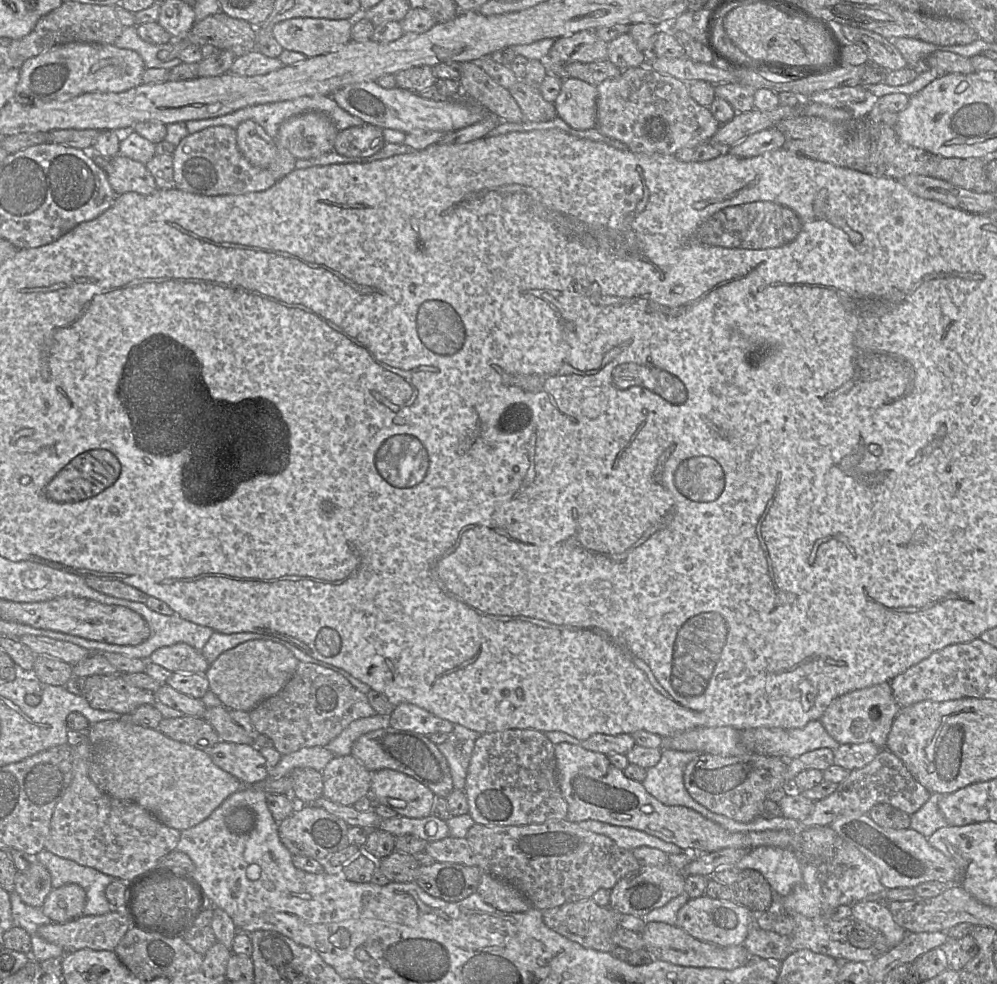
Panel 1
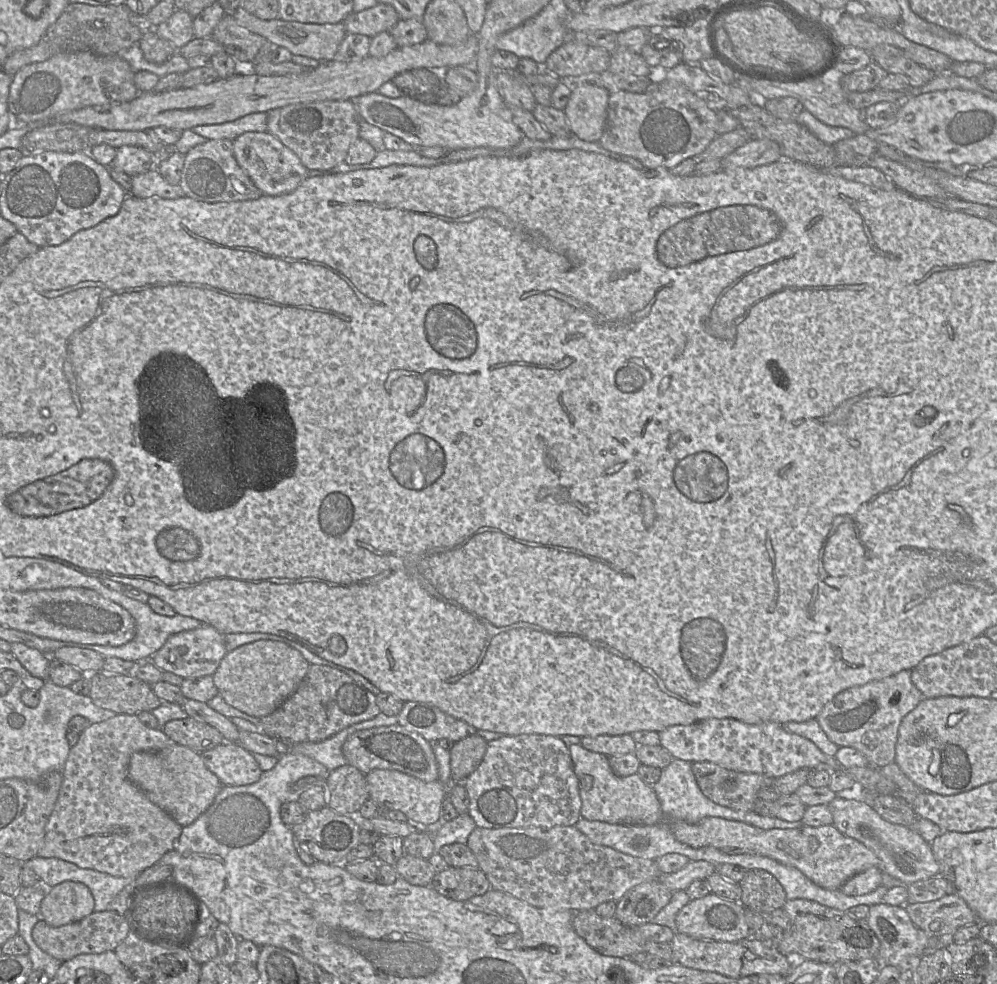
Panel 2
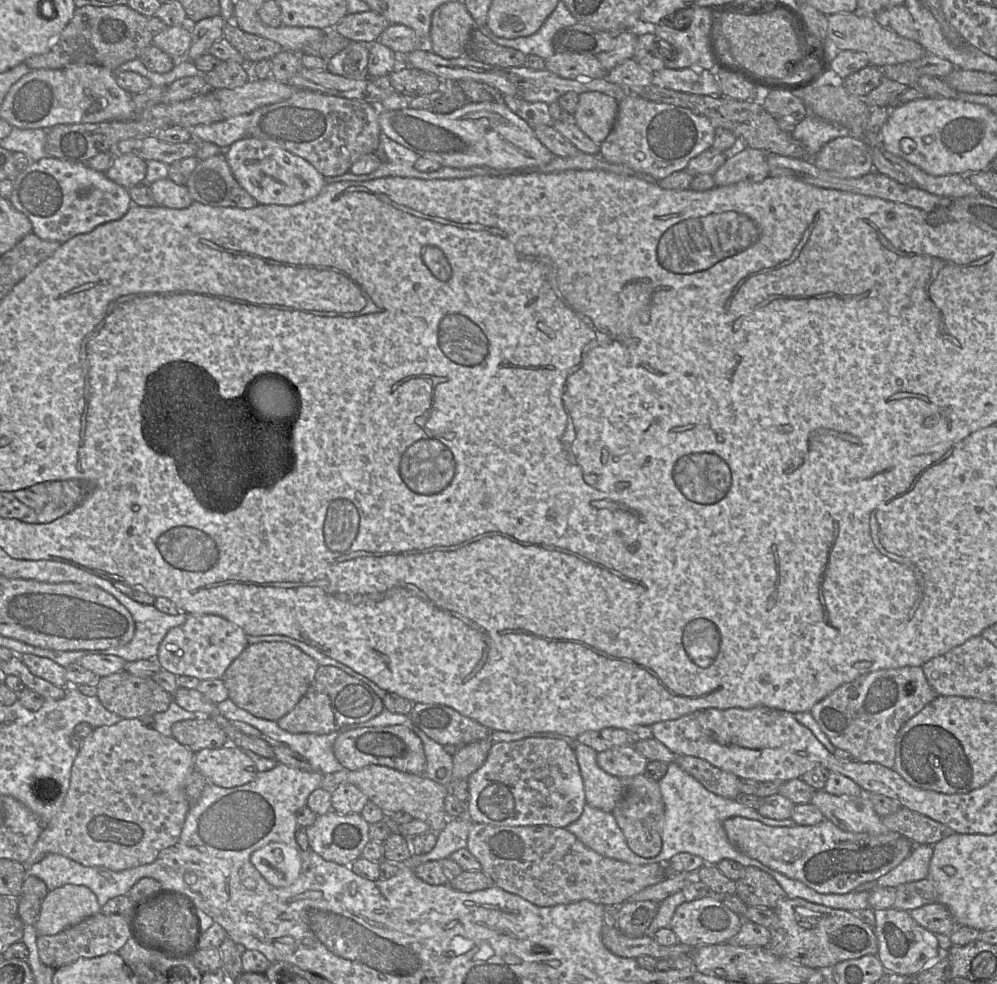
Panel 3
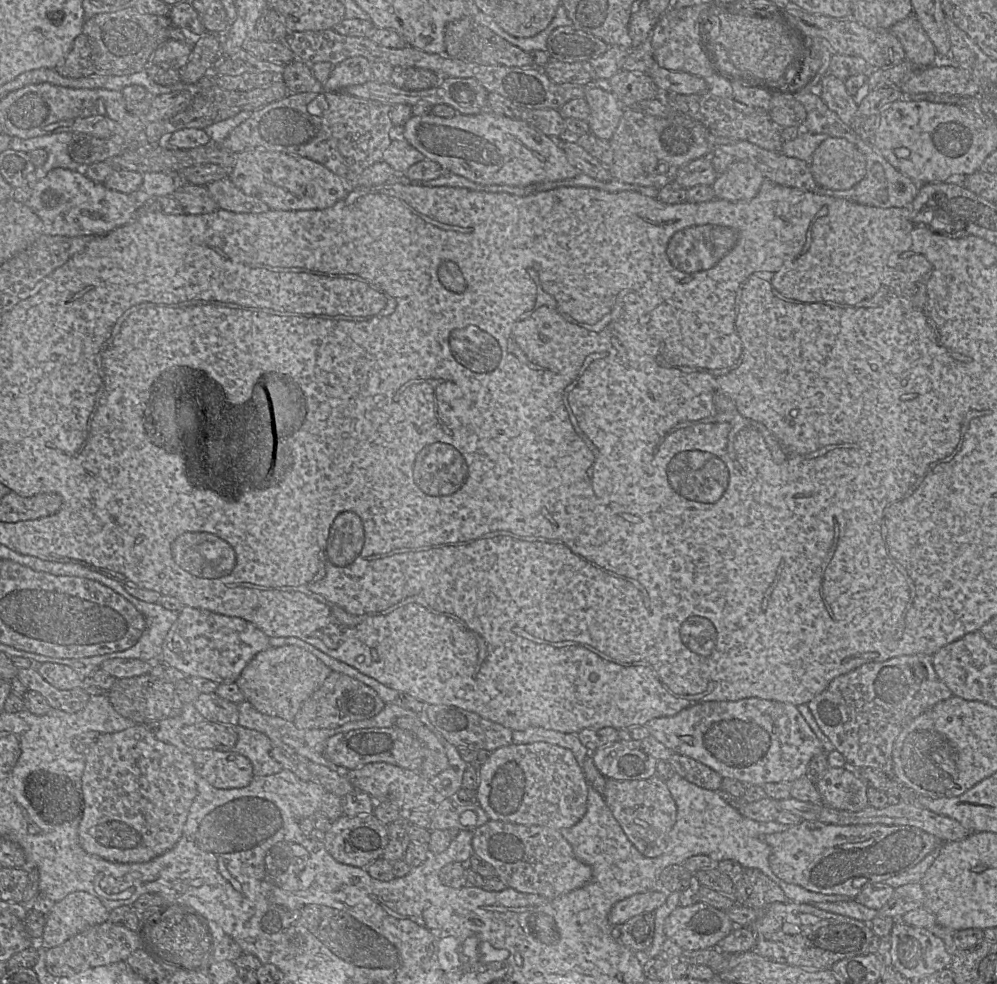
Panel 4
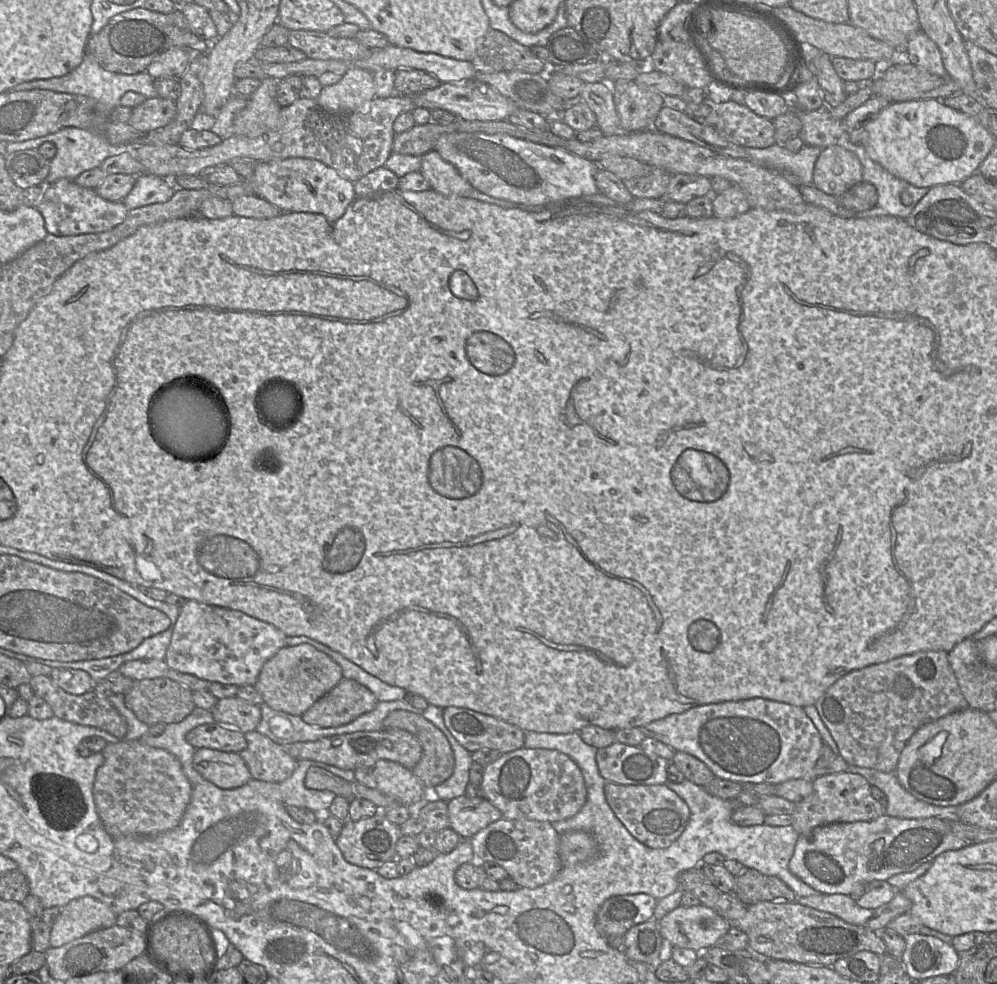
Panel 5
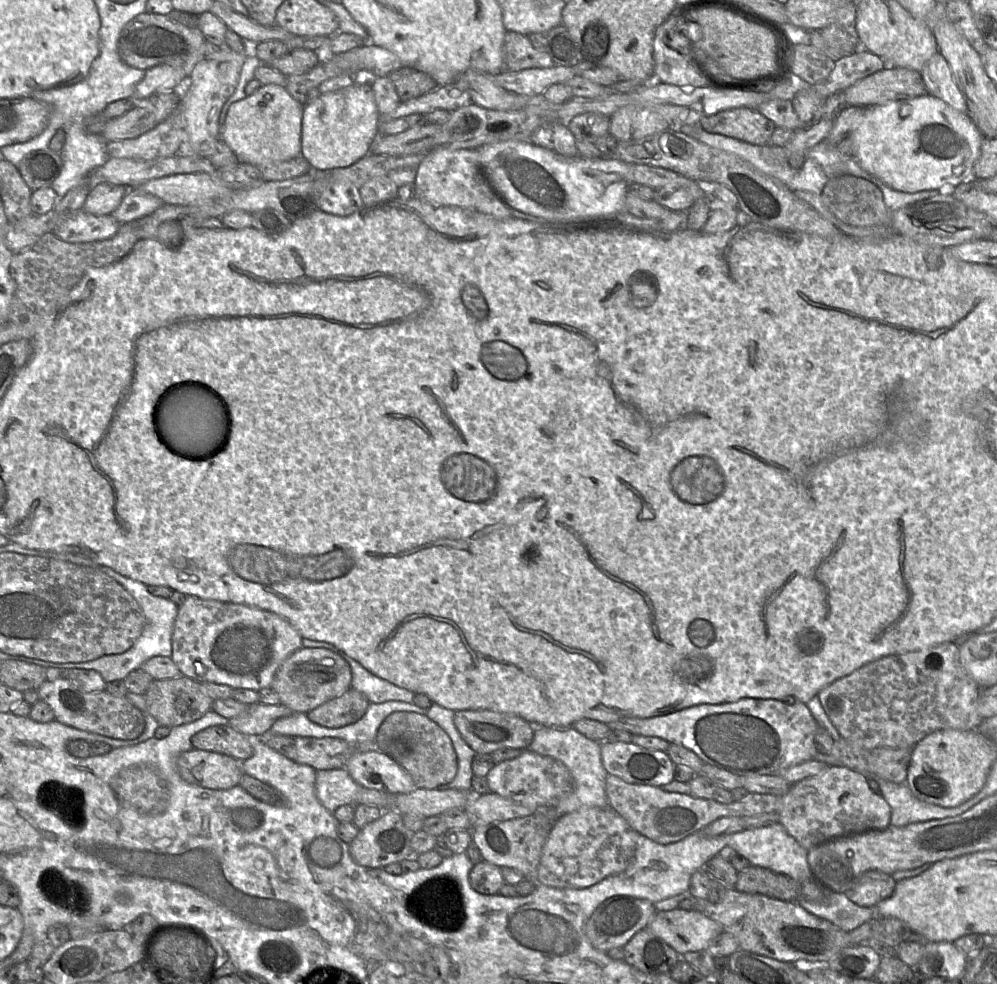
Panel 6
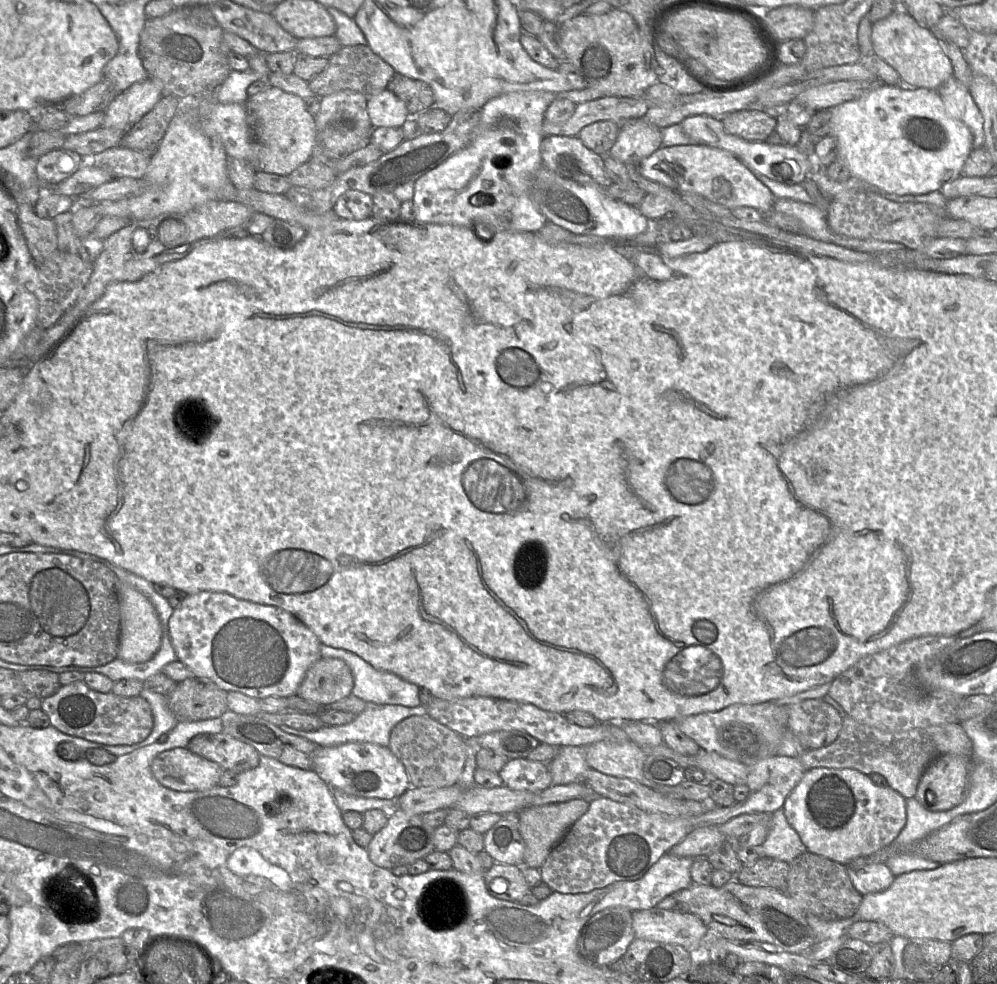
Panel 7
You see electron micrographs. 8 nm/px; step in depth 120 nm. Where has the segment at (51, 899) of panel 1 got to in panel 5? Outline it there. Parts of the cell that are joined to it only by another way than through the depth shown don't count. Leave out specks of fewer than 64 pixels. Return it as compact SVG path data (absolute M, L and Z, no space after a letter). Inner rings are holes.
M83 896L65 905L50 932L50 947L58 948L93 931L116 925L117 915L103 902Z

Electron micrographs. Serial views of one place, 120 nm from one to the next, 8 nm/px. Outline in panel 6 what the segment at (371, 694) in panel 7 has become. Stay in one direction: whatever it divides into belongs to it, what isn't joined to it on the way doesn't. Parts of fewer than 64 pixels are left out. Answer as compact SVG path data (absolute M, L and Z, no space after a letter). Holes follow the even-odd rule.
M303 638L302 647L328 649L342 657L351 669L351 688L364 694L372 704L379 704L388 701L399 701L405 703L413 702L415 693L375 676L365 669L359 662L347 656L342 650L338 649L333 644Z

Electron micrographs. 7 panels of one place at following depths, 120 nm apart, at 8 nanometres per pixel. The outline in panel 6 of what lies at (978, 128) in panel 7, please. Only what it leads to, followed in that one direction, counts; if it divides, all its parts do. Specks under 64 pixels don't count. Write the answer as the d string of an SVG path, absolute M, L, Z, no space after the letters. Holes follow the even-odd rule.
M938 51L921 70L927 93L942 99L952 108L967 113L966 100L958 88L948 62Z

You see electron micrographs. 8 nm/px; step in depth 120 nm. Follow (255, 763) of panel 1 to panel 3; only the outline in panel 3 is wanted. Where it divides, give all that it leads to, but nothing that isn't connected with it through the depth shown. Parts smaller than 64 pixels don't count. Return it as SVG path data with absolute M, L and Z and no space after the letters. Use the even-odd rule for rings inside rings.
M227 744L218 749L202 749L194 753L195 770L204 776L208 783L223 788L233 788L247 784L258 774L252 759L239 747Z

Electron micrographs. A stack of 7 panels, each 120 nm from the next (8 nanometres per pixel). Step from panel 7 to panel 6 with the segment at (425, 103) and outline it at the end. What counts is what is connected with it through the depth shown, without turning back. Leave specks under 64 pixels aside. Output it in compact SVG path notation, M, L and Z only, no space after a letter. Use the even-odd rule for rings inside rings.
M409 67L394 70L388 77L393 82L401 101L420 97L439 87L430 75Z

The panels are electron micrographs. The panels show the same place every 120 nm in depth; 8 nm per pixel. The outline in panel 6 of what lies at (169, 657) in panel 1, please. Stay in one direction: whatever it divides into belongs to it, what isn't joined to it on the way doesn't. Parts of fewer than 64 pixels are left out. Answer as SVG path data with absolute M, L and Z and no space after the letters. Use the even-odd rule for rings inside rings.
M186 596L172 633L171 659L181 676L233 689L268 689L281 664L302 648L302 636L284 618L242 604Z

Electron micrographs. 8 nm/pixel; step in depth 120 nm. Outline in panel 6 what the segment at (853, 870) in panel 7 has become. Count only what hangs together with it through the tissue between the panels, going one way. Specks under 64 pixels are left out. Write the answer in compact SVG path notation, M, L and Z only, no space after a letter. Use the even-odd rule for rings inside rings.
M869 871L854 881L845 893L859 906L875 907L880 901L890 897L896 887L896 881L890 874Z

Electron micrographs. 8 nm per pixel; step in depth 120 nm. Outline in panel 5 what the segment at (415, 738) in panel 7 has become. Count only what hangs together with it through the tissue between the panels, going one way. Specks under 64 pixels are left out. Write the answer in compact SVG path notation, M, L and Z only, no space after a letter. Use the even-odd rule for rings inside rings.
M396 710L383 721L383 729L402 729L418 738L422 757L412 769L427 791L448 780L454 771L453 750L444 734L423 716Z

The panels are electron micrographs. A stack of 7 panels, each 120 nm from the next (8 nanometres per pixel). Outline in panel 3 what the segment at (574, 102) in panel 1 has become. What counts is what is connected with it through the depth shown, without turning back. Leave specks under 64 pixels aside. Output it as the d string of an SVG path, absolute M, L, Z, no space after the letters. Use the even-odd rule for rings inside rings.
M590 91L579 94L573 114L575 124L600 145L611 132L618 114L618 100L607 94Z

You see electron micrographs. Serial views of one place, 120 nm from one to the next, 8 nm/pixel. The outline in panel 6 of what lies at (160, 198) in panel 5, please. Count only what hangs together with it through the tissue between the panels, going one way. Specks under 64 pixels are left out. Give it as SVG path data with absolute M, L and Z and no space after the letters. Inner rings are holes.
M138 187L128 189L119 206L111 215L122 225L140 219L163 205L162 199Z

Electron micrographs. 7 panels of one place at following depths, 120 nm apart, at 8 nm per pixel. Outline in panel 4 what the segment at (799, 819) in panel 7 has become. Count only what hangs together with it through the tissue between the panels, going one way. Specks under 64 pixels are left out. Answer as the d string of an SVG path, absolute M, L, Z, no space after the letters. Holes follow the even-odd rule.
M831 768L815 784L824 805L837 810L860 811L869 806L867 791L869 786L859 777L856 770Z

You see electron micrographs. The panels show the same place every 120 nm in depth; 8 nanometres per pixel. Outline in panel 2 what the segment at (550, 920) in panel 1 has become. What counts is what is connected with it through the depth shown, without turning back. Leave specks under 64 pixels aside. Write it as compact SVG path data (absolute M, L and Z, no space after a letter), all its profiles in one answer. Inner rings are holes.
M595 909L574 911L573 927L587 944L604 956L626 957L644 952L646 940L616 917L601 917Z

